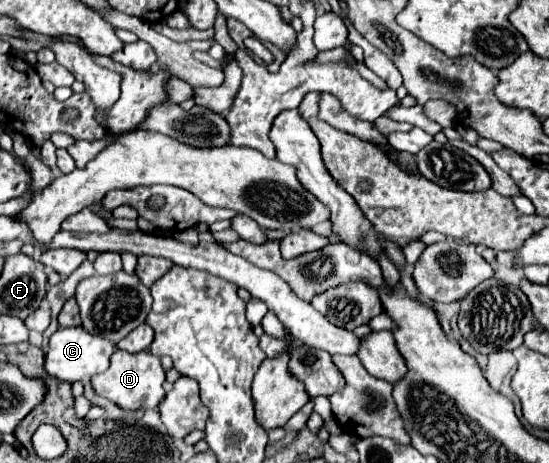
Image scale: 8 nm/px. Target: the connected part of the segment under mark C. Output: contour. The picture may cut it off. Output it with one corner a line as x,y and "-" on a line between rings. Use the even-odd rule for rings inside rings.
66,327
58,329
50,343
48,343
48,353
46,353
46,371
54,377
60,377
64,381
86,381
98,373
104,373
110,367
110,355
114,353
116,345
108,341
106,337
94,335
84,331
82,327

